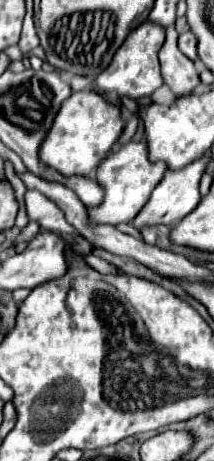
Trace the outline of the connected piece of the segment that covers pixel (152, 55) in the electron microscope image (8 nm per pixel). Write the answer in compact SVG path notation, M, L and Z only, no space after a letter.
M142 22L142 26L138 26L138 30L132 30L126 42L116 50L110 66L96 76L96 86L104 92L116 92L118 96L128 98L144 98L146 94L152 94L156 88L162 86L162 74L158 62L158 50L162 42L164 42L162 26Z

